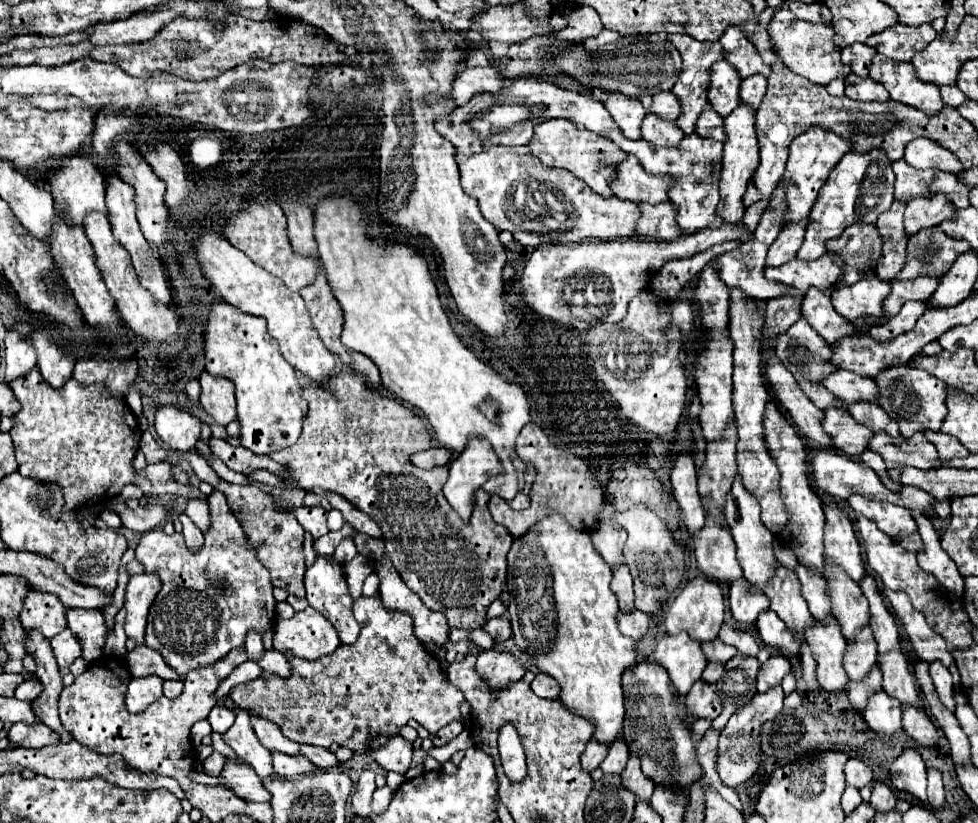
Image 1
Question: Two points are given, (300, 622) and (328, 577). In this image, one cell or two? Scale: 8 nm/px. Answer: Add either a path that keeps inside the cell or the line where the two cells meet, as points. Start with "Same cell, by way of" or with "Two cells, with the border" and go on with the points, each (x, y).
Two cells, with the border (310, 606), (331, 622), (331, 625), (337, 630), (342, 644)

